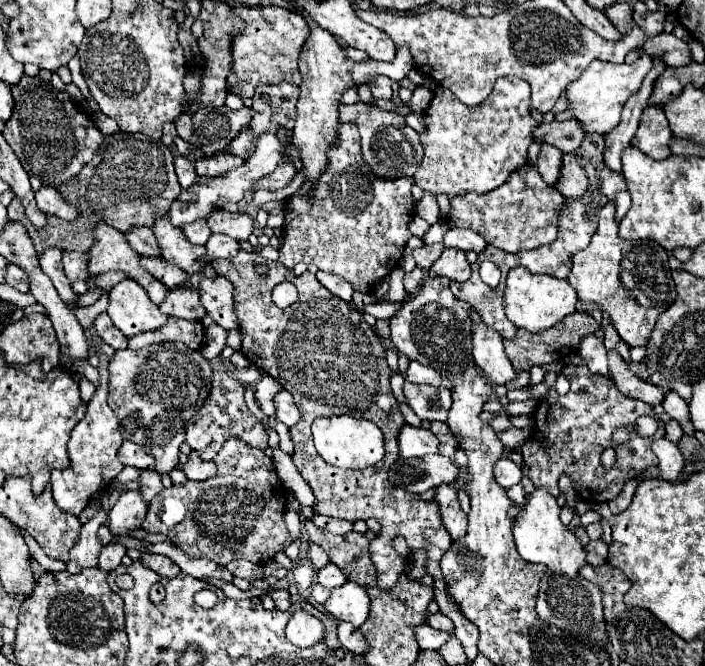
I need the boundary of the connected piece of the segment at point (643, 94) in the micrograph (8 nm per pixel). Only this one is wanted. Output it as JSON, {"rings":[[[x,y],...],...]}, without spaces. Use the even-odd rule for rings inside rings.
{"rings":[[[658,61],[658,65],[654,65],[654,69],[646,75],[646,81],[642,83],[642,89],[638,93],[634,93],[634,97],[630,97],[630,101],[626,101],[618,127],[614,127],[610,133],[604,135],[604,141],[606,141],[604,163],[606,163],[608,169],[612,169],[616,173],[622,173],[620,155],[630,145],[630,141],[632,141],[638,125],[640,125],[640,115],[648,107],[648,97],[652,93],[654,81],[664,71],[664,67],[666,65],[662,61]]]}

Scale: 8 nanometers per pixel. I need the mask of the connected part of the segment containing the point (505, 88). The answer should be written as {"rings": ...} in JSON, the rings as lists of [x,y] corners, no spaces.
{"rings":[[[518,77],[498,79],[490,97],[474,107],[460,103],[450,89],[438,87],[424,113],[426,133],[420,135],[424,159],[414,173],[414,183],[434,195],[446,193],[450,199],[468,191],[488,193],[498,189],[528,155],[530,133],[538,125],[530,109],[530,85]]]}

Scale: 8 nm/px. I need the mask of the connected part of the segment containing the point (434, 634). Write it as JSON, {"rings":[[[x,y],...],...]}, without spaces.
{"rings":[[[420,625],[420,629],[416,629],[416,637],[418,637],[418,645],[420,649],[440,649],[442,645],[446,645],[450,641],[450,633],[434,629],[430,625]]]}

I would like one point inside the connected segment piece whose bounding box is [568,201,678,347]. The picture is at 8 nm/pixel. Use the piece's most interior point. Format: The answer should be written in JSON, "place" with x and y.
{"place":[631,279]}

